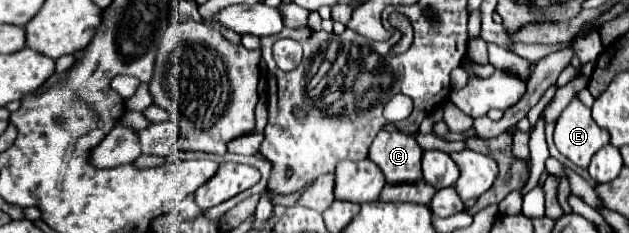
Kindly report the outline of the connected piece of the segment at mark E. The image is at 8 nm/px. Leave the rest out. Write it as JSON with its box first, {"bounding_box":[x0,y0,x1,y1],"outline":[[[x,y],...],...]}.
{"bounding_box":[554,96,610,168],"outline":[[[578,96],[560,114],[554,130],[554,144],[560,154],[580,168],[588,168],[592,156],[610,142],[610,134],[600,128]]]}

